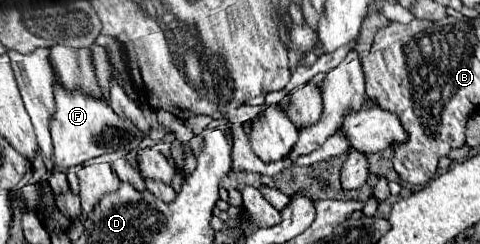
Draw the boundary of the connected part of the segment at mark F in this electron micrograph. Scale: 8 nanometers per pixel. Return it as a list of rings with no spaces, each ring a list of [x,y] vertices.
[[[57,85],[57,111],[51,117],[51,137],[53,137],[53,161],[59,167],[81,165],[87,159],[117,151],[137,147],[143,139],[143,133],[133,125],[123,121],[109,107],[107,101],[83,95],[81,91],[67,91]]]

